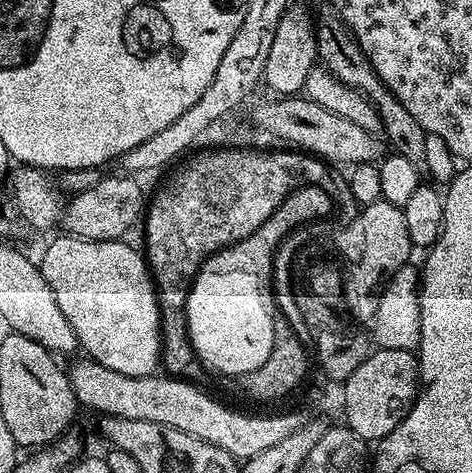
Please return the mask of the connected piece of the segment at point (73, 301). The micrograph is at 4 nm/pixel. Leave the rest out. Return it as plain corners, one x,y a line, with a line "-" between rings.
61,236
47,247
40,268
56,295
56,303
60,303
60,311
64,311
64,319
68,319
72,331
76,331
79,346
87,349
93,360
112,371
120,371
120,375
151,376
160,365
160,322
158,298
145,256
122,239
80,241
77,237

